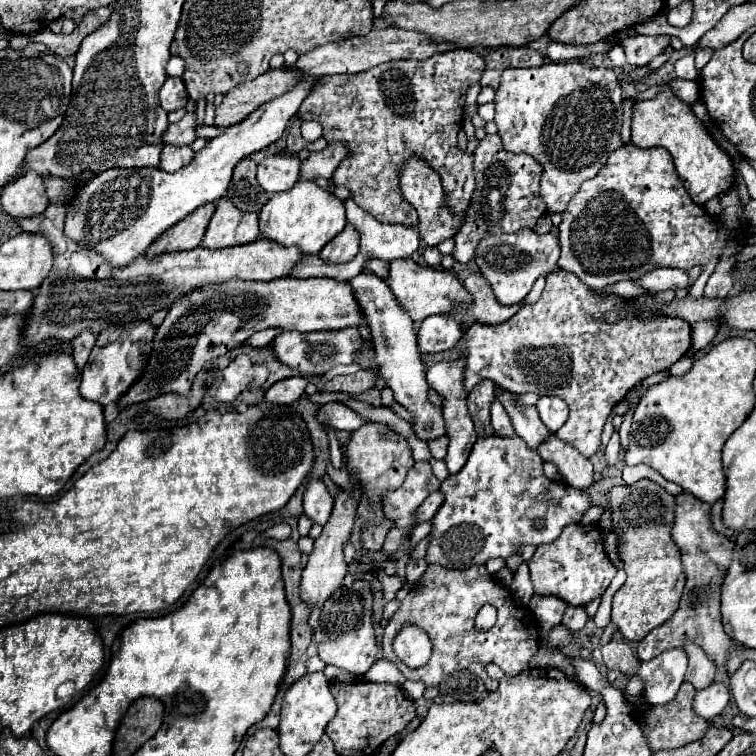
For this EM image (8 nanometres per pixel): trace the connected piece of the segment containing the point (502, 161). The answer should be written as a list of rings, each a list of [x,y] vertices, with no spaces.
[[[487,135],[479,141],[473,157],[475,193],[467,209],[467,219],[455,235],[455,249],[451,253],[459,263],[467,263],[475,255],[477,243],[487,233],[515,233],[525,227],[533,229],[537,219],[547,213],[547,207],[539,197],[539,179],[543,171],[531,155],[507,153],[499,135]]]

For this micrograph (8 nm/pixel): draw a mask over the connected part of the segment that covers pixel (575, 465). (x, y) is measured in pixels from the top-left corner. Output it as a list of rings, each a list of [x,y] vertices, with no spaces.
[[[551,435],[541,447],[539,455],[543,461],[551,461],[557,465],[561,477],[571,487],[587,491],[595,485],[593,481],[593,465],[589,459],[585,459],[579,451],[569,447],[567,443],[561,443],[555,435]]]

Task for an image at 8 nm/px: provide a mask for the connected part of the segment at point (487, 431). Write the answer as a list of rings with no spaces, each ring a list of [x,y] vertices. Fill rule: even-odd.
[[[483,379],[481,383],[477,383],[473,391],[467,395],[467,409],[479,437],[493,435],[493,429],[489,423],[489,409],[493,401],[495,401],[495,383],[489,379]]]

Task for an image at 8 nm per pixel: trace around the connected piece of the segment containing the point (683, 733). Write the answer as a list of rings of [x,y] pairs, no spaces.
[[[683,683],[679,693],[677,693],[677,699],[673,699],[673,703],[669,703],[667,707],[641,705],[641,707],[635,709],[633,715],[637,717],[637,723],[643,729],[643,735],[645,735],[649,749],[653,753],[663,751],[663,749],[677,749],[677,747],[683,747],[691,741],[697,741],[697,739],[703,737],[709,723],[705,723],[705,719],[701,719],[693,713],[693,709],[691,709],[693,697],[695,697],[695,689],[689,683]]]

